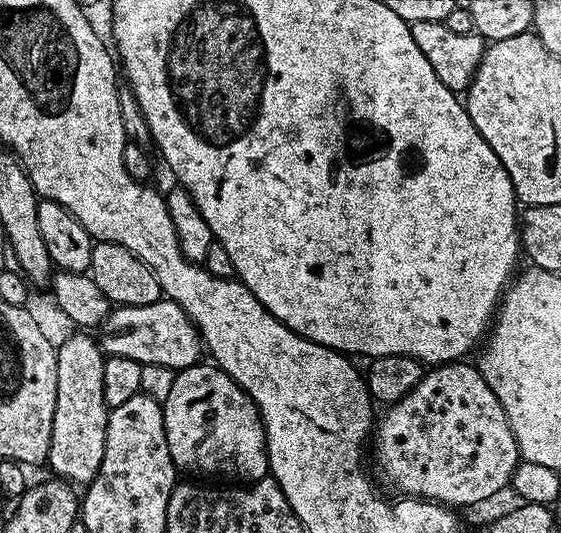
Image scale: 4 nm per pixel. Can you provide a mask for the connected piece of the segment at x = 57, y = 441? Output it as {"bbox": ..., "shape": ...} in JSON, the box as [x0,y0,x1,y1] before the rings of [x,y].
{"bbox":[47,332,111,484],"shape":[[[85,332],[73,333],[77,334],[57,346],[57,395],[47,466],[66,483],[88,484],[99,472],[107,440],[111,408],[103,396],[103,364],[106,355],[96,337],[88,338]]]}

